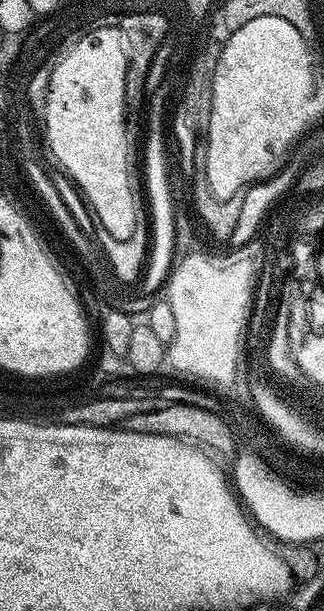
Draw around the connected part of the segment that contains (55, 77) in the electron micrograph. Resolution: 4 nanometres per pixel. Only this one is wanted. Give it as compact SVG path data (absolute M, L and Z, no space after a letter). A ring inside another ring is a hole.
M102 27L96 31L90 31L81 36L81 38L74 42L69 51L60 54L60 59L54 72L49 76L49 86L46 92L46 98L43 102L42 115L43 125L42 133L46 139L47 149L52 149L54 157L60 161L60 166L69 174L70 177L76 181L75 189L79 193L86 196L86 200L90 200L90 214L94 216L99 226L106 228L106 232L116 234L116 238L129 238L134 236L134 228L141 225L142 218L136 211L136 194L132 191L132 178L128 175L128 146L130 146L130 139L126 136L126 124L124 123L124 89L126 88L126 64L127 58L125 49L122 48L122 32L118 27Z

